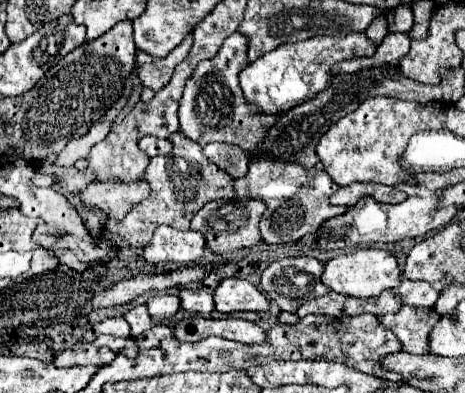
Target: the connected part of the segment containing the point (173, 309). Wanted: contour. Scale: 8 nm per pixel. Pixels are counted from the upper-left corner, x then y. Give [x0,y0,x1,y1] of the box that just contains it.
[147,294,181,322]

